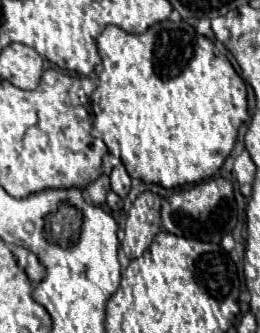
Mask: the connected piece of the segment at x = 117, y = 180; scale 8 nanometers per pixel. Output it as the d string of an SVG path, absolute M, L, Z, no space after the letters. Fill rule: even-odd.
M123 164L115 166L113 172L111 172L111 190L115 194L119 194L121 198L125 198L129 194L129 190L131 190L131 178L129 178Z

